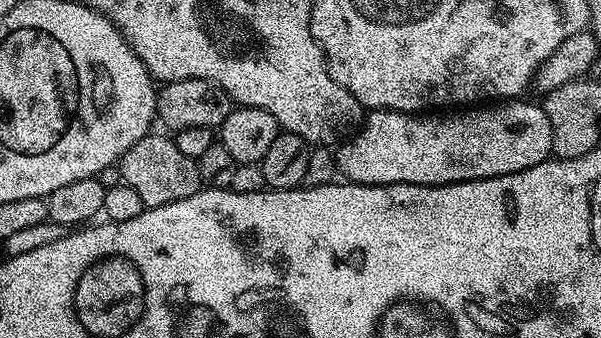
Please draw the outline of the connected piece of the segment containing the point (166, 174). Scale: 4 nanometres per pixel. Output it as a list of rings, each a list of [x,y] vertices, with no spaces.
[[[152,131],[137,143],[133,143],[133,147],[125,151],[117,164],[123,176],[122,184],[133,187],[143,206],[149,209],[189,199],[189,195],[204,188],[199,174],[199,162],[189,159],[189,155],[184,155],[170,136],[162,137],[158,131]]]

